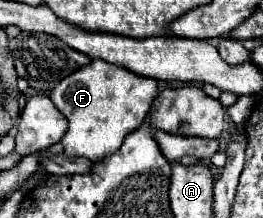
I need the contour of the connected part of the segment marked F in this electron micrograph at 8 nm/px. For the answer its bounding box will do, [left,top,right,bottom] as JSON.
[50,59,156,163]

